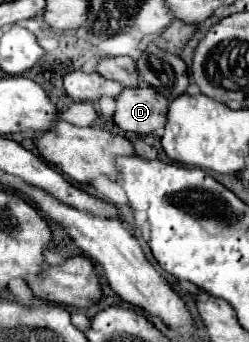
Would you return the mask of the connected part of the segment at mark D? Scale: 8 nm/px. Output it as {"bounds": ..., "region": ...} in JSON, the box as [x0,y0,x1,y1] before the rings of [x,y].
{"bounds":[114,87,168,135],"region":[[[152,87],[124,89],[116,99],[114,123],[126,133],[150,135],[166,125],[166,113],[168,101]]]}

